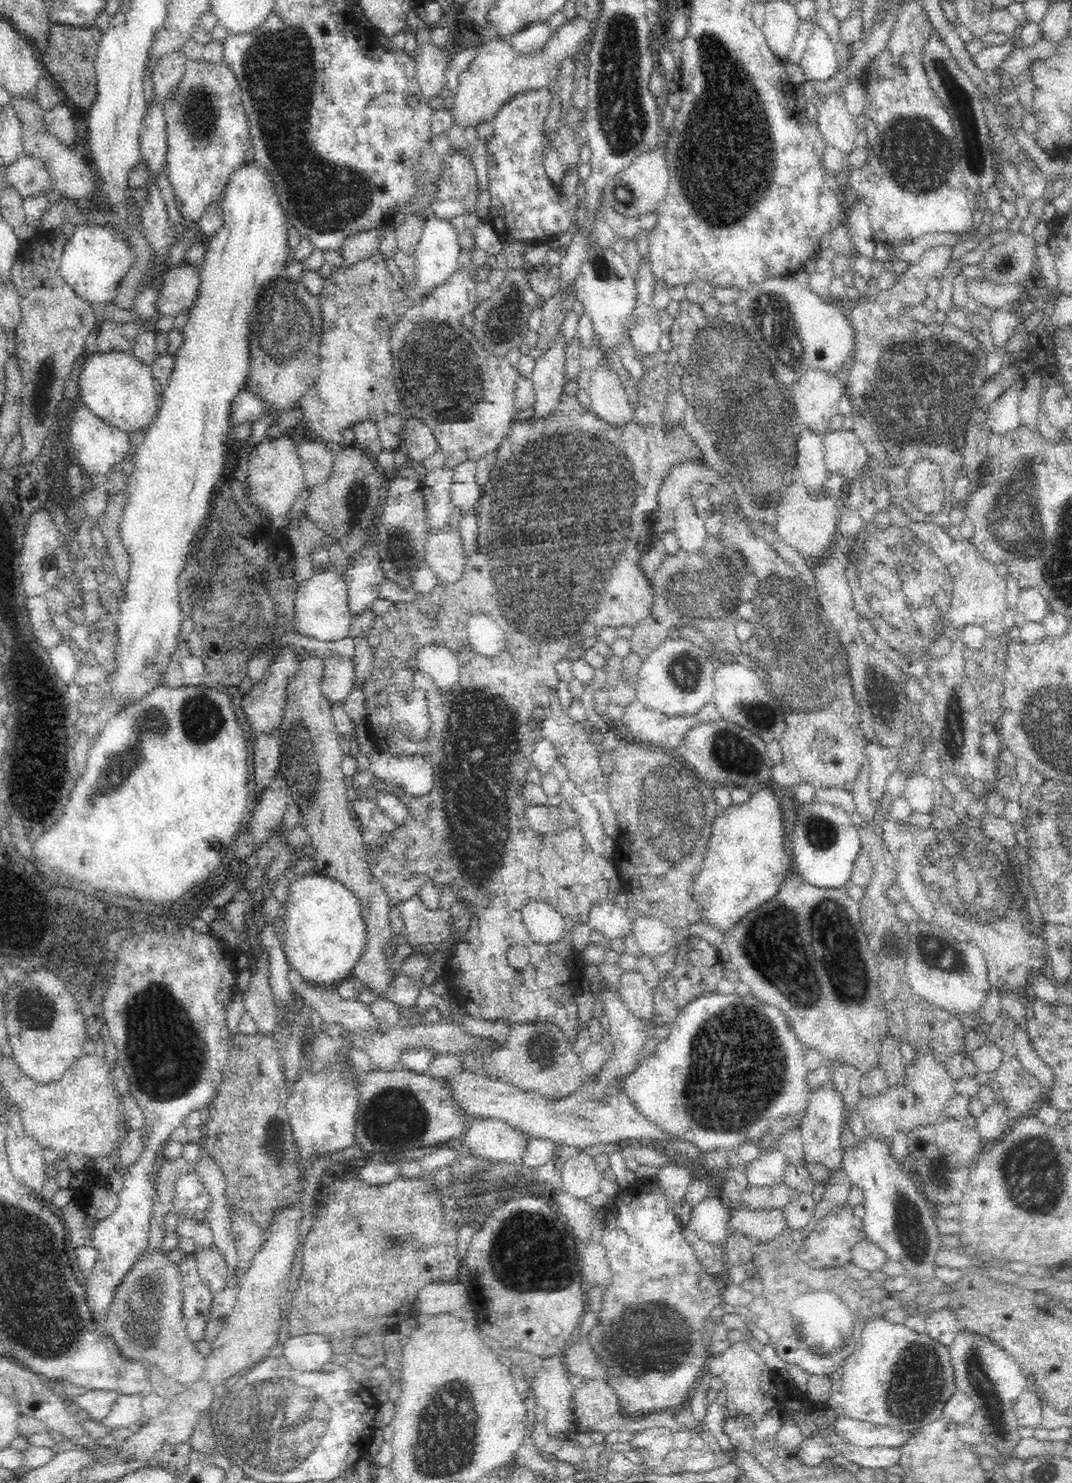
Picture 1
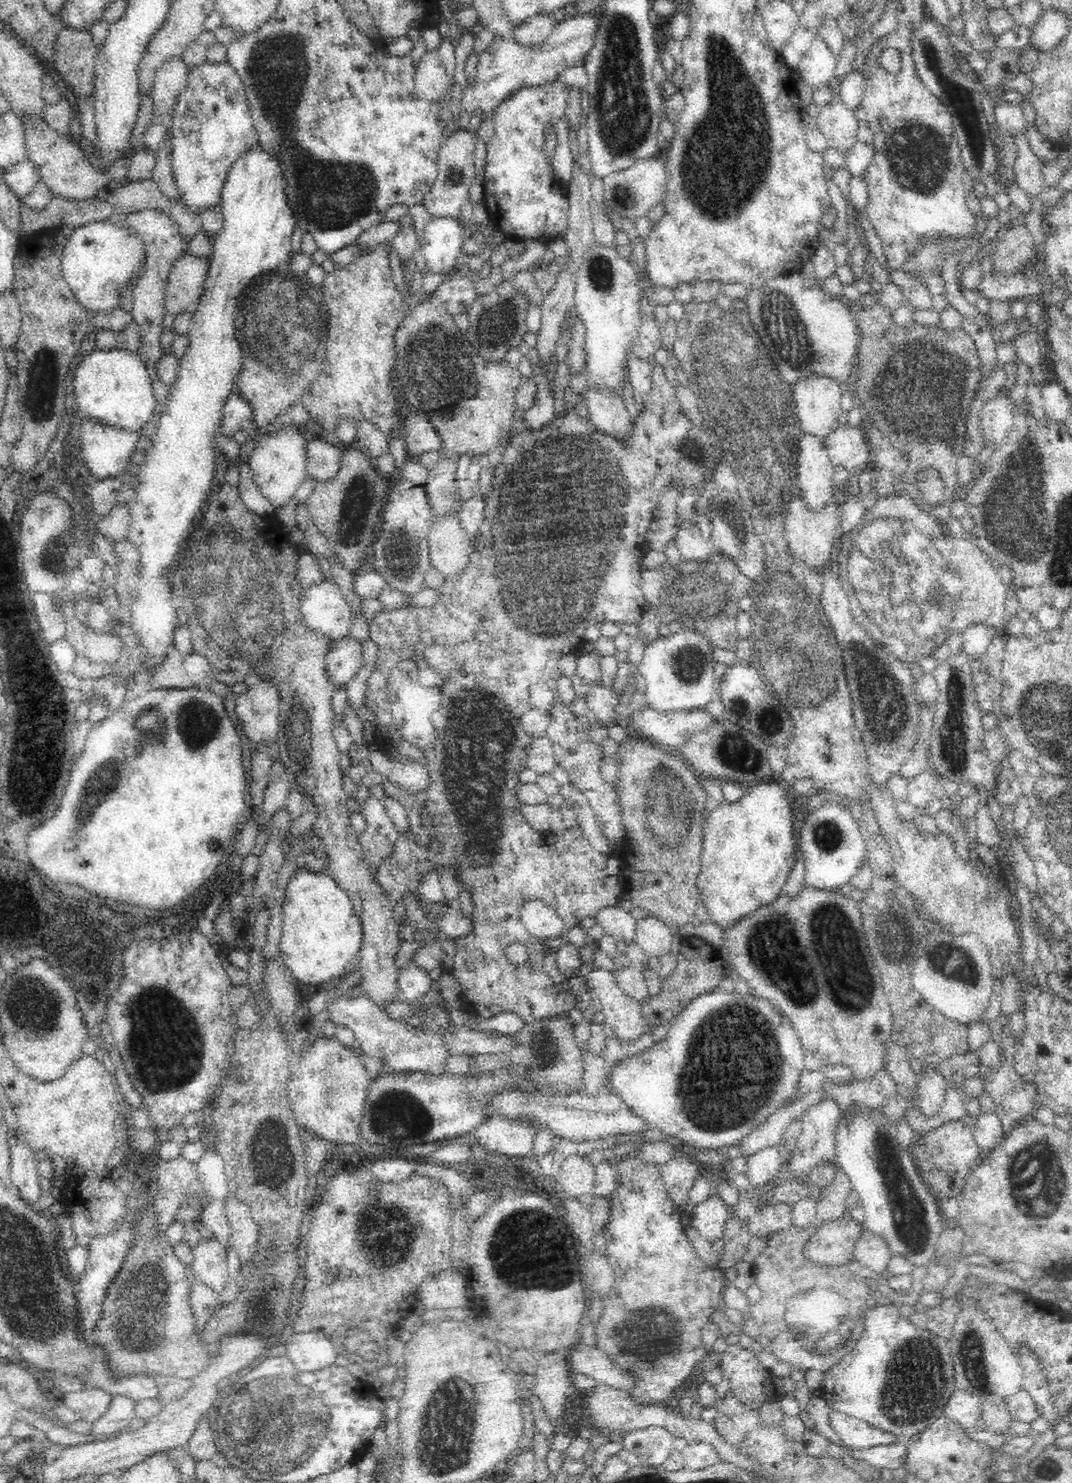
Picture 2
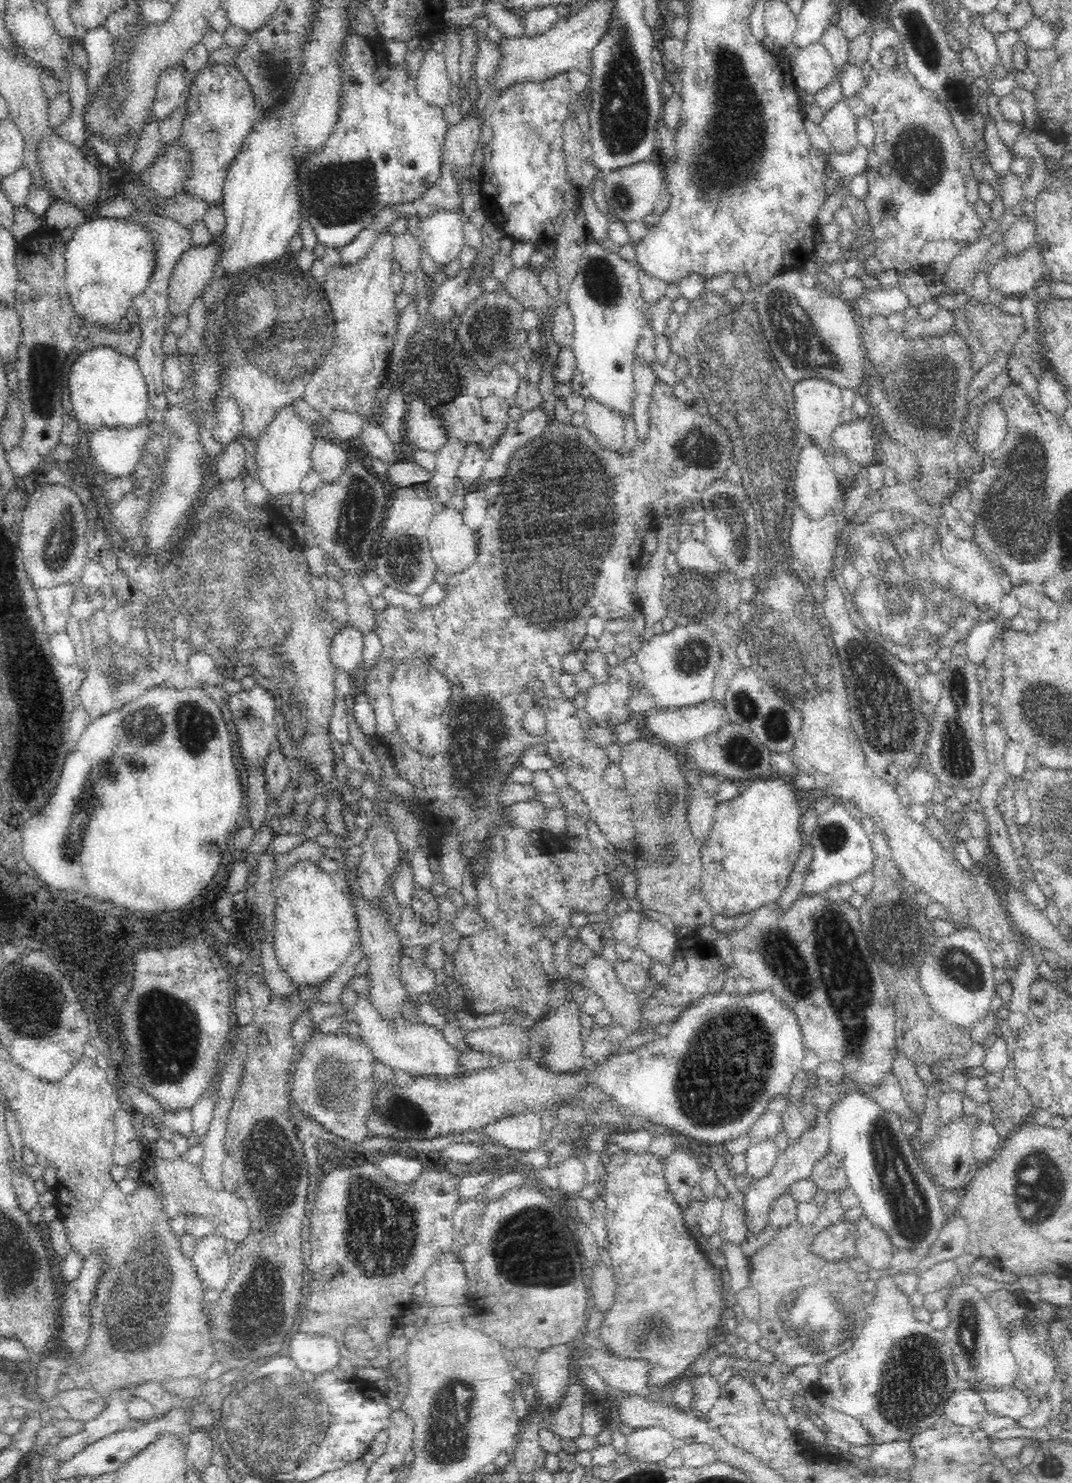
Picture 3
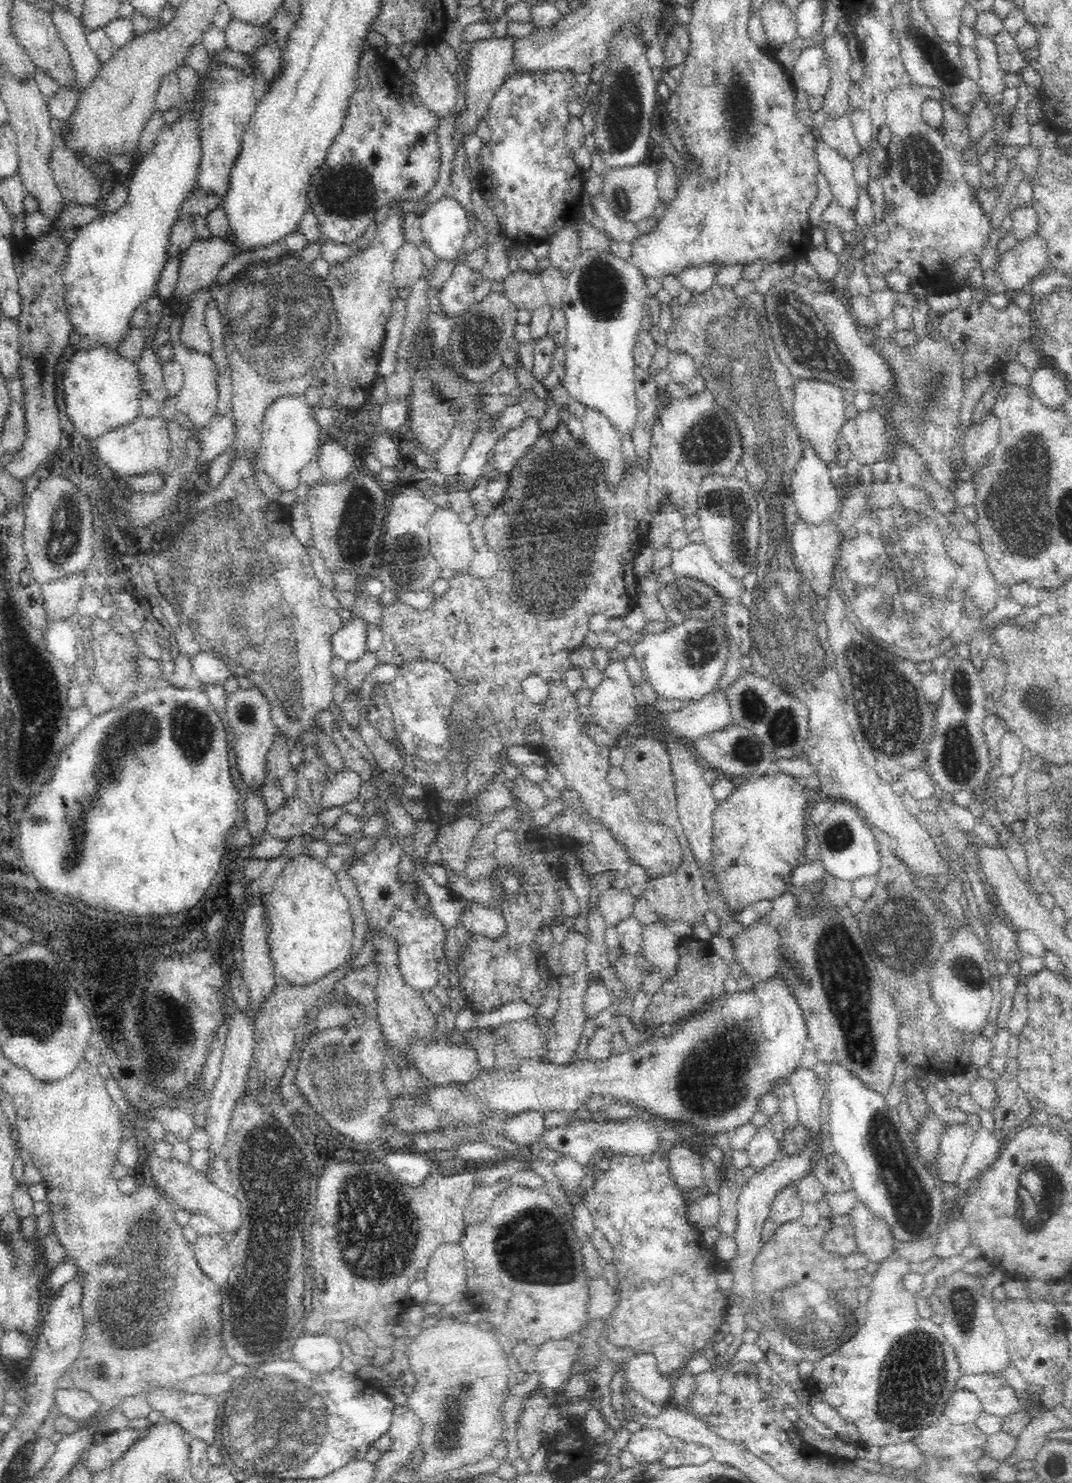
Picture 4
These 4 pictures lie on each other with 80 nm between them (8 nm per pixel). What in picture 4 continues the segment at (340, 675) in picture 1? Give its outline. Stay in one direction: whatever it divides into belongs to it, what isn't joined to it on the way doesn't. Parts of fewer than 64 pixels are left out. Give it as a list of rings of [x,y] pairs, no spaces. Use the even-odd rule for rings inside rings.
[[[354,618],[348,623],[343,623],[331,638],[331,651],[333,658],[350,664],[362,658],[367,651],[367,629],[365,620]]]

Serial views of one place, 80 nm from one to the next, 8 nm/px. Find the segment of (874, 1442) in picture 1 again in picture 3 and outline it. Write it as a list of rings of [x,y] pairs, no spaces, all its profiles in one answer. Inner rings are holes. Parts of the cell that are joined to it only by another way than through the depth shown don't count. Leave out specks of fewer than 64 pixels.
[[[824,1404],[815,1413],[830,1432],[840,1435],[849,1444],[867,1445],[873,1443],[872,1437],[859,1420]]]

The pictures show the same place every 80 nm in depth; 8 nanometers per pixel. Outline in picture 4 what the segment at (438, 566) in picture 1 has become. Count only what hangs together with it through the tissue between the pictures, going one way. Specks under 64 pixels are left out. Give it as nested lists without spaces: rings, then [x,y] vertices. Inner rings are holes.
[[[437,507],[429,523],[429,547],[437,564],[450,572],[470,568],[474,546],[469,524],[464,524],[452,508]]]

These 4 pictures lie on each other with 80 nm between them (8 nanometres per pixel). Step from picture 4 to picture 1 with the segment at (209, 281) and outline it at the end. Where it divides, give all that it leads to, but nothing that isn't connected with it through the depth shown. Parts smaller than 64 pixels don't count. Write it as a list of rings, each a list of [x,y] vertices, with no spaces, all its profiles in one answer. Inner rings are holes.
[[[180,262],[164,274],[155,302],[157,315],[175,317],[185,315],[196,298],[199,285],[199,267]]]

